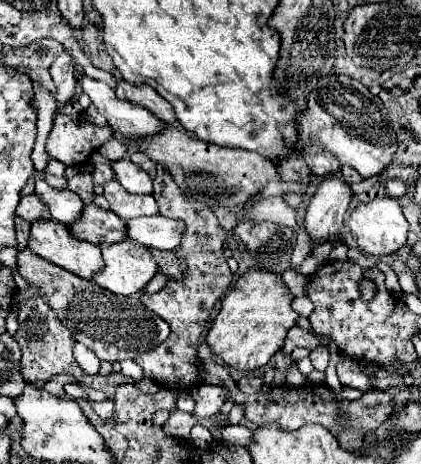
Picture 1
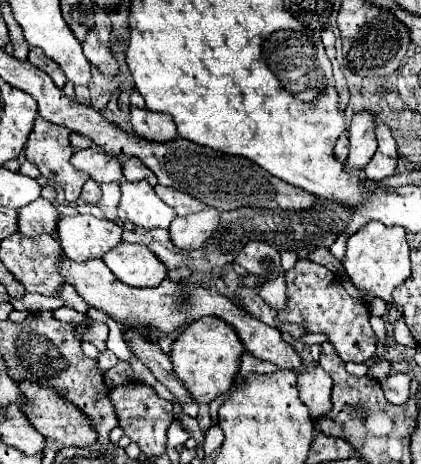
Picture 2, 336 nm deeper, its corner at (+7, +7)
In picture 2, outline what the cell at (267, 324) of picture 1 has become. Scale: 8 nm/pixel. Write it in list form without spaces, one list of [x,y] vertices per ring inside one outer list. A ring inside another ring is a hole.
[[[208,316],[194,320],[186,326],[186,330],[174,340],[170,360],[176,378],[188,388],[190,398],[198,404],[210,404],[214,398],[226,394],[234,384],[234,376],[238,374],[240,356],[244,354],[244,346],[236,332],[224,324],[220,318]]]

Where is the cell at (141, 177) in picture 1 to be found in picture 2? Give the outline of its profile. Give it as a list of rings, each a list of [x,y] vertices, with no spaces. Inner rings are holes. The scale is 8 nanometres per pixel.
[[[94,148],[76,150],[70,158],[72,166],[86,172],[98,184],[102,182],[120,182],[122,180],[122,164],[116,156],[108,156],[104,152],[96,152]]]

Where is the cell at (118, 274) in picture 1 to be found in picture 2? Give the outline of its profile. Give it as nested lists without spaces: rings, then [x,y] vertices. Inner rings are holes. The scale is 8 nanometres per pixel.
[[[120,242],[102,258],[106,266],[120,278],[120,282],[138,288],[158,286],[168,270],[166,266],[142,244]]]

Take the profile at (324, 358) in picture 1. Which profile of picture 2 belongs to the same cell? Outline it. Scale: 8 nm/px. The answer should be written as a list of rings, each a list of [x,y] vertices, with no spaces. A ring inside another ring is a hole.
[[[320,366],[298,372],[300,400],[306,404],[312,422],[318,422],[332,410],[330,390],[332,390],[332,380]]]

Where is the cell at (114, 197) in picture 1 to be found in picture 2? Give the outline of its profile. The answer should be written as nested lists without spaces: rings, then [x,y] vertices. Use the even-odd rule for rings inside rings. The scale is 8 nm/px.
[[[140,180],[140,182],[122,182],[122,200],[120,200],[120,210],[126,212],[128,220],[134,226],[140,228],[168,228],[170,220],[176,218],[176,212],[162,202],[154,188]]]

